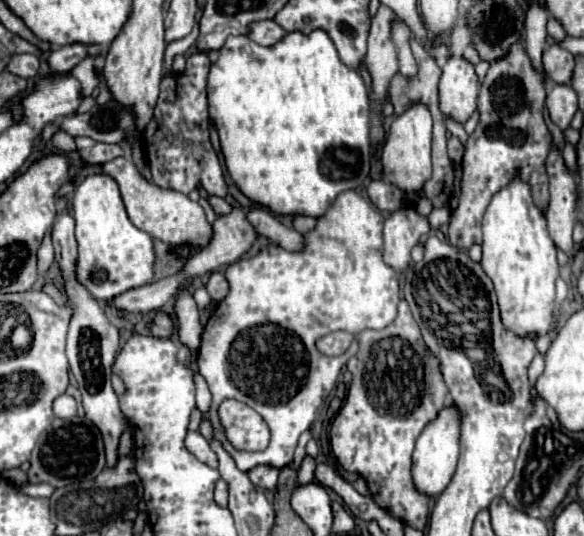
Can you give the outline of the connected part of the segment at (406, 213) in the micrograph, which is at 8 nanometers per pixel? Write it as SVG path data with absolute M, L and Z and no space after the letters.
M402 207L384 223L384 263L396 273L410 265L410 251L418 239L430 231L428 219Z

